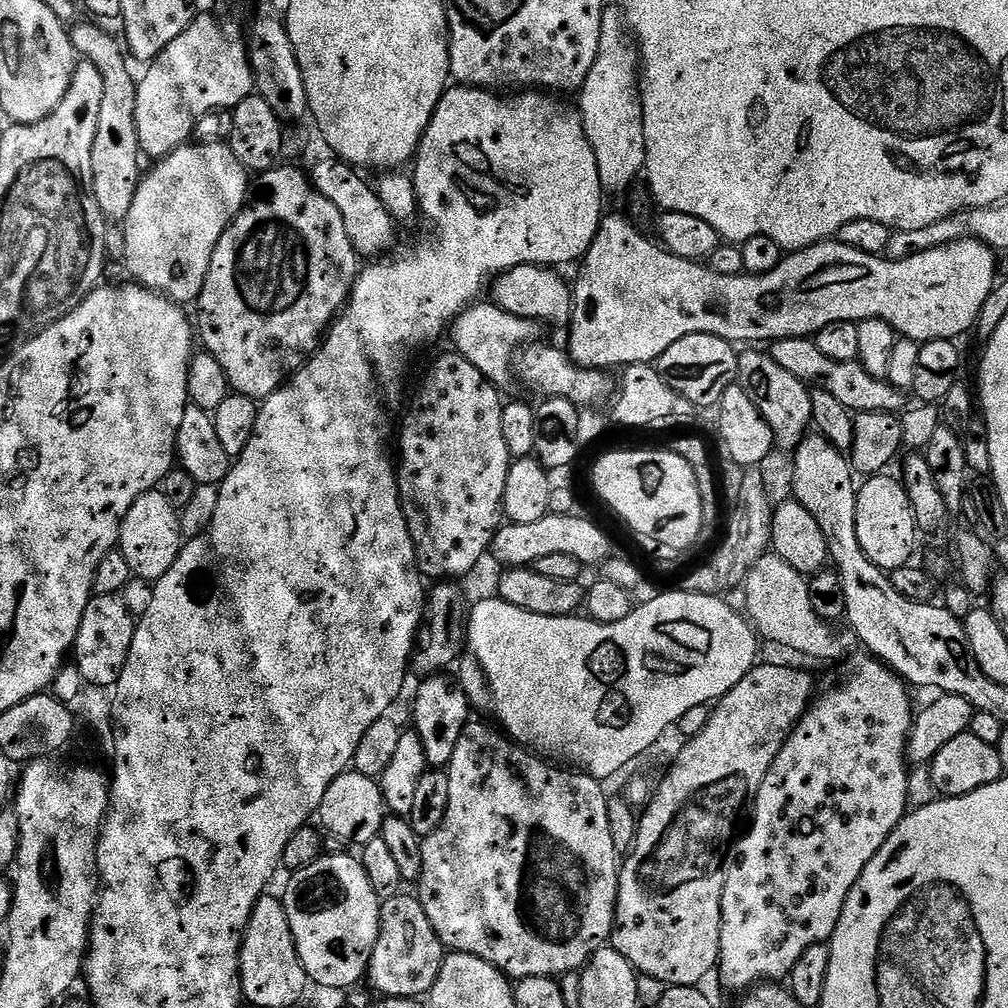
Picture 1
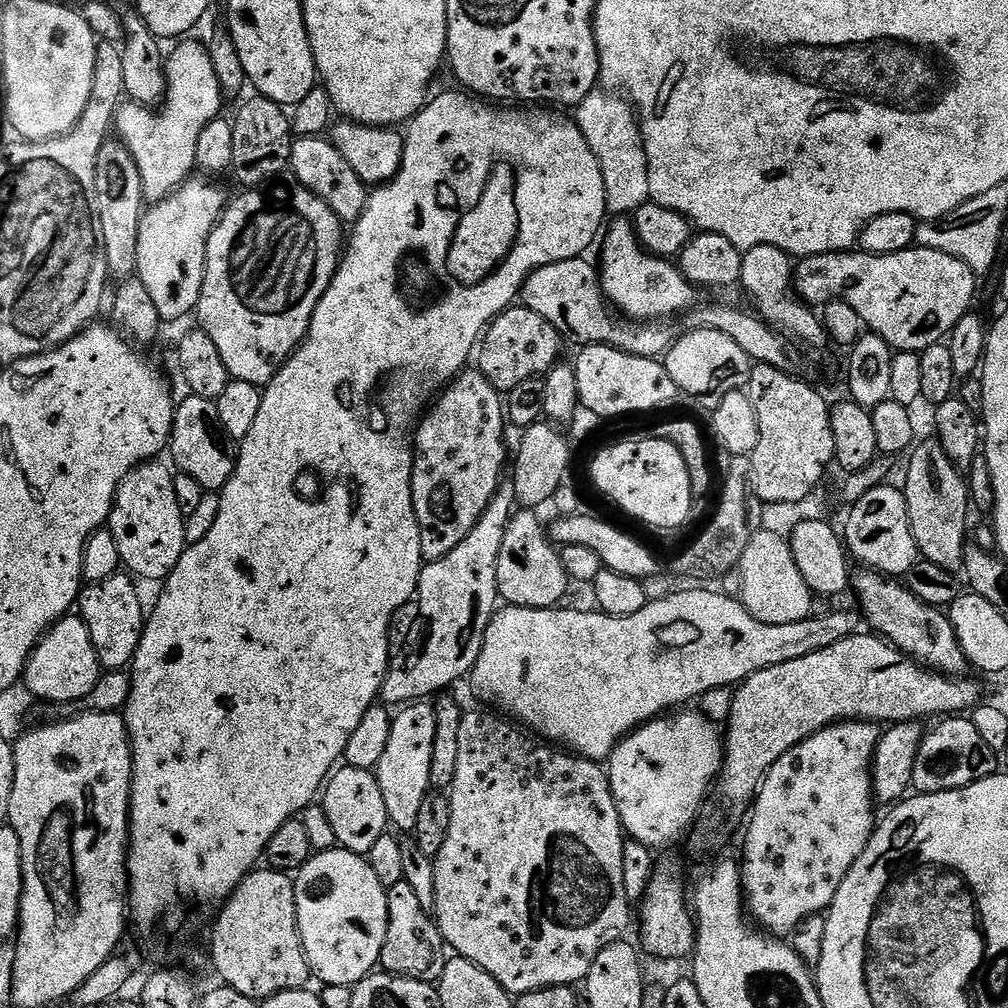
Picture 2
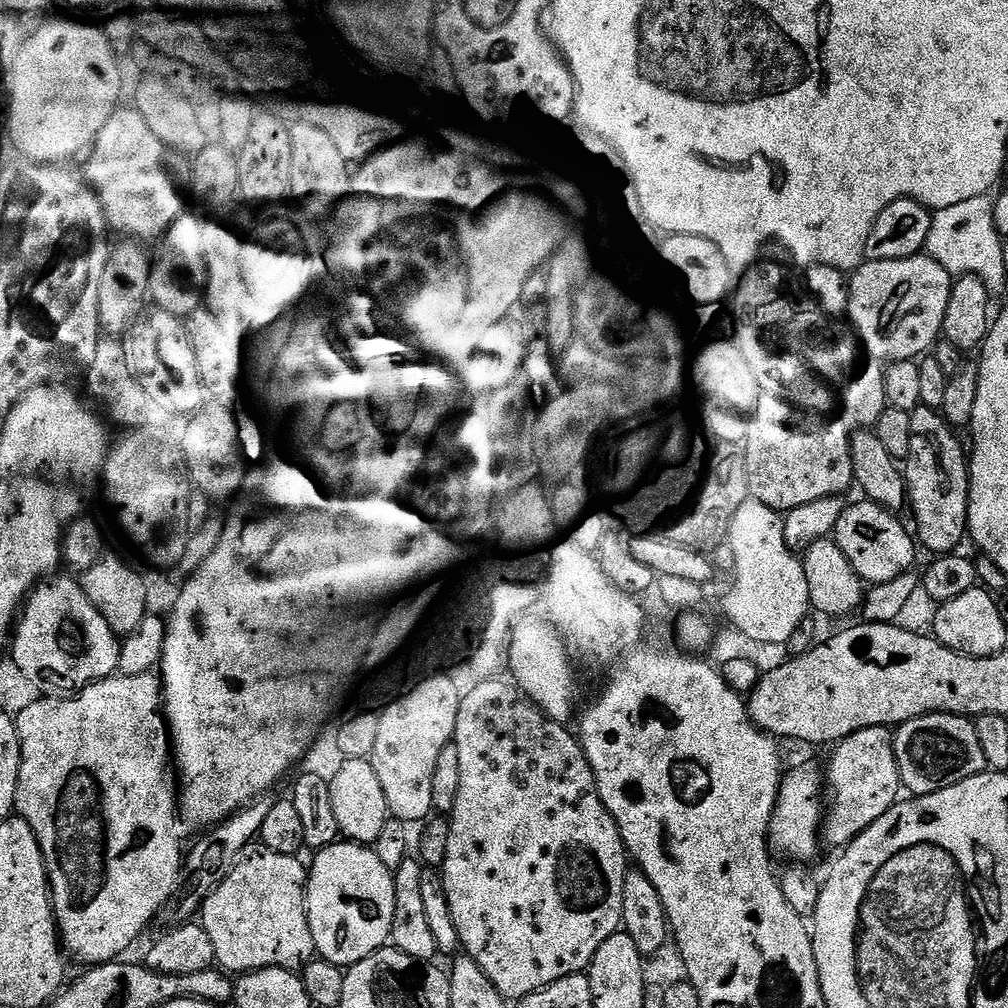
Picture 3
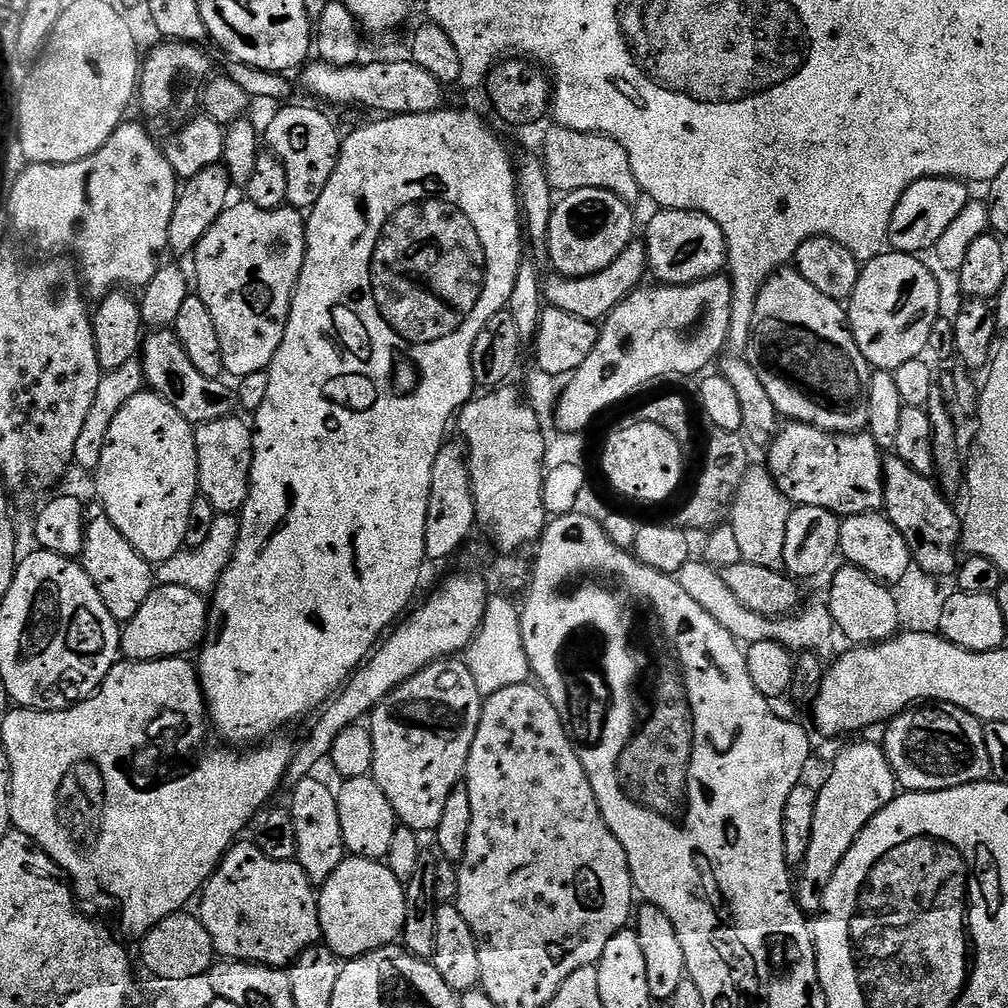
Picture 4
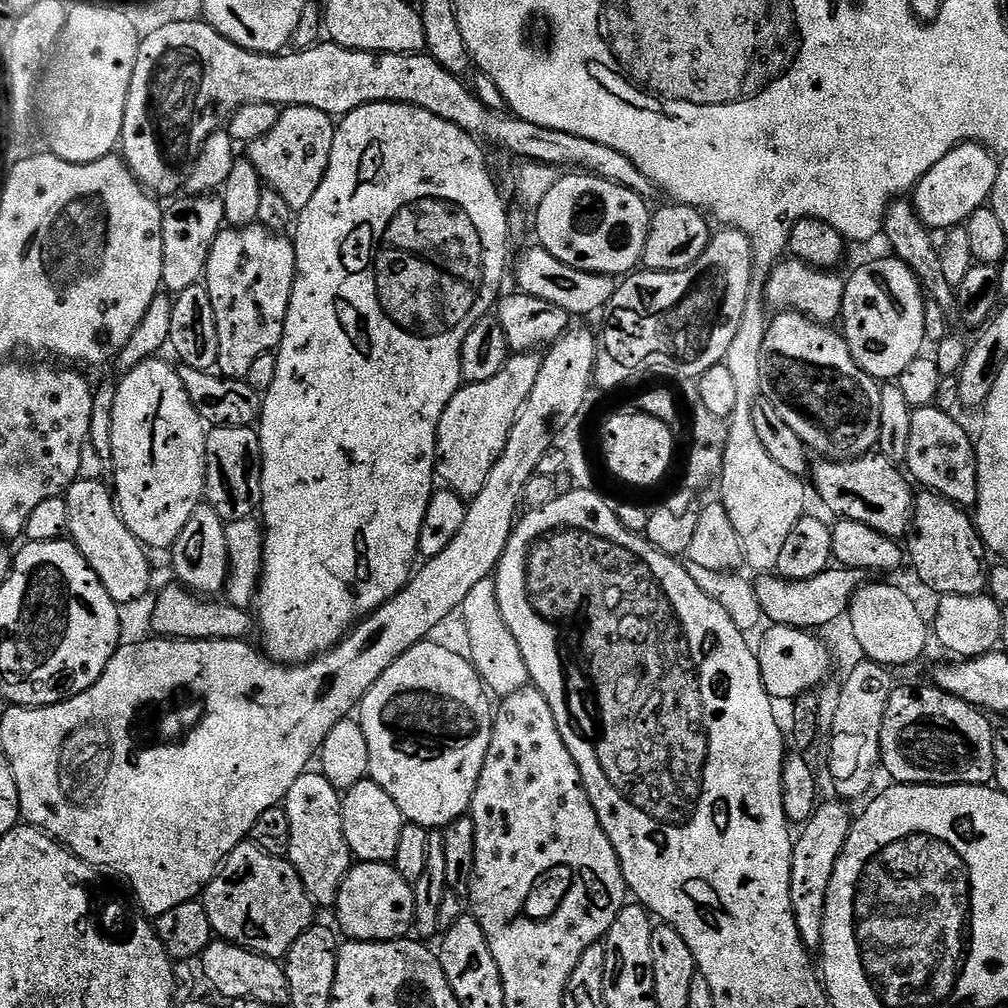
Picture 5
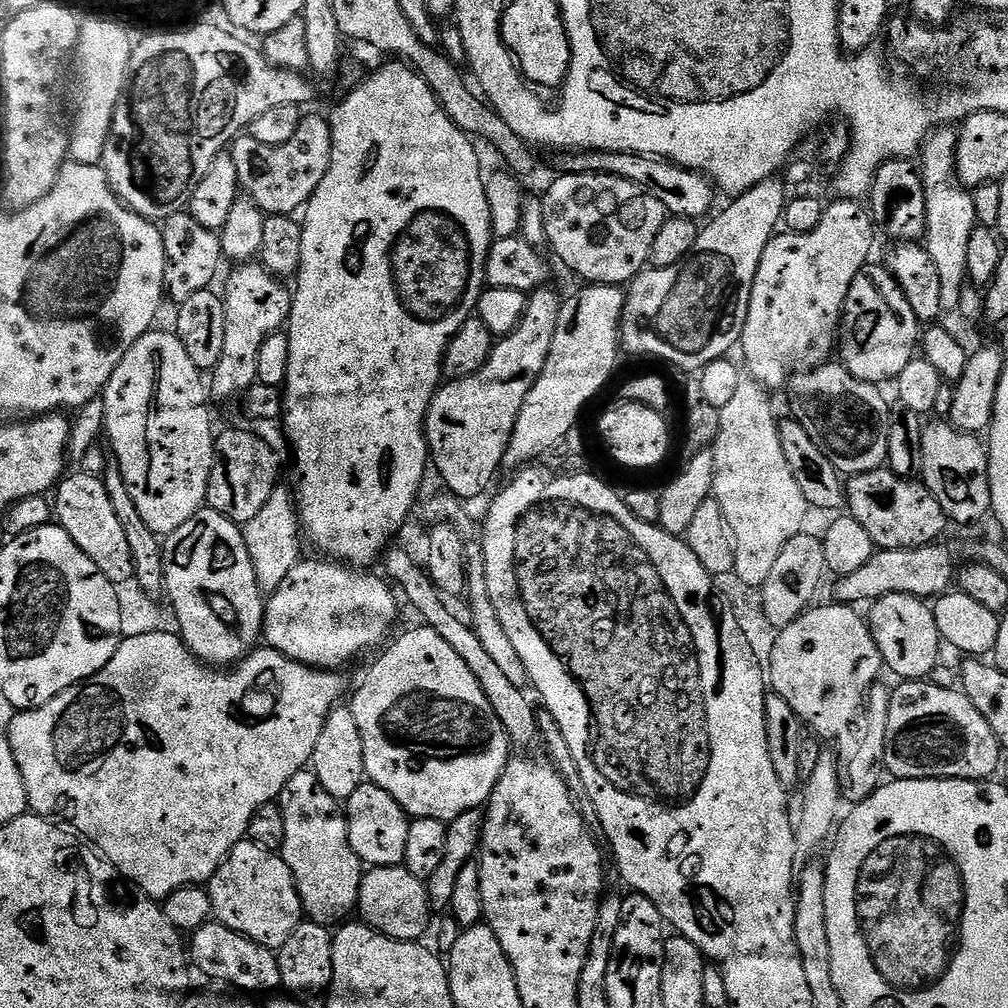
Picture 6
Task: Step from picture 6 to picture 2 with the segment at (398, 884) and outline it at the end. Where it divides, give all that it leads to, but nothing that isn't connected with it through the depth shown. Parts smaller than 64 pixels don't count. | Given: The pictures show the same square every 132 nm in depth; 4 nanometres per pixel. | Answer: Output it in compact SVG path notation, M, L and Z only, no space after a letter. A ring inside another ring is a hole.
M339 846L328 852L317 852L295 873L294 883L298 930L311 975L315 979L317 976L321 985L344 987L355 986L372 975L380 963L382 942L386 940L388 890L378 882L378 874L374 874L367 859Z

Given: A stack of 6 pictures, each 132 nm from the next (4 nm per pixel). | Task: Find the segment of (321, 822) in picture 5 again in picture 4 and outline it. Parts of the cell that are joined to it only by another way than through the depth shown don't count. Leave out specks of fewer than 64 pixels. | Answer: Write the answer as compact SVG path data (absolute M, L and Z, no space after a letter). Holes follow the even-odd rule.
M311 775L294 785L291 789L290 811L294 818L294 830L298 830L298 850L295 861L302 866L302 870L311 878L313 885L322 886L330 878L330 874L334 874L334 870L338 870L338 866L346 859L346 849L342 838L342 822L338 822L336 792L316 779L315 775Z

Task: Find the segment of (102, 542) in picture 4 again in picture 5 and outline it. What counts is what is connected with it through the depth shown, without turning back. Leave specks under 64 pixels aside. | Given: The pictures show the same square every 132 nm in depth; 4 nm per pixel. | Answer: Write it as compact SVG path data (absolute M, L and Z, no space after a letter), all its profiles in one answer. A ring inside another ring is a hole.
M81 478L70 485L63 498L68 511L67 535L94 574L98 574L98 582L106 586L106 594L110 594L113 602L119 606L149 595L154 567L153 561L148 561L149 549L126 526L116 507L113 489L109 485L107 488L100 478Z

